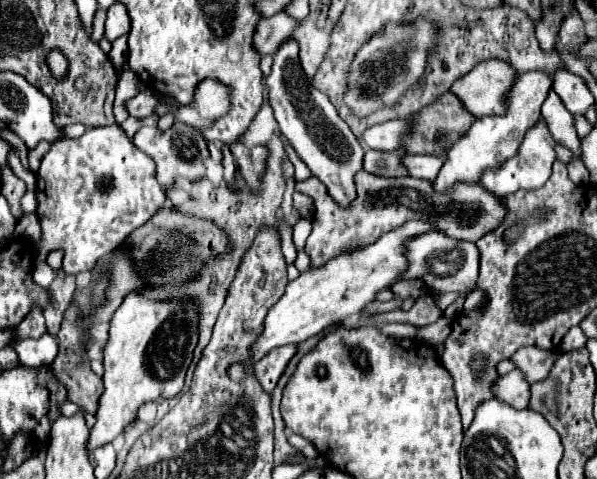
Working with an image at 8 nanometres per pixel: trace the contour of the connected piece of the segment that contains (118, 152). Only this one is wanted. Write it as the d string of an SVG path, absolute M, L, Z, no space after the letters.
M118 124L100 126L100 128L88 128L80 138L58 140L58 142L50 148L50 152L44 156L42 166L40 166L38 174L36 174L36 176L38 176L38 186L36 186L38 210L36 210L36 214L38 214L38 220L40 220L40 224L42 224L42 238L36 242L36 260L44 260L50 250L58 250L58 248L60 248L60 250L64 250L62 270L64 270L66 274L78 274L78 272L84 272L84 270L92 270L92 268L96 266L96 262L98 262L104 254L110 254L118 244L122 244L122 242L126 240L126 236L128 236L132 230L136 230L136 228L140 228L142 224L146 224L146 222L162 208L162 204L164 204L164 200L166 200L166 192L162 190L162 186L158 184L158 180L154 178L154 174L156 174L156 166L154 166L152 158L150 158L148 154L144 154L142 150L138 150L138 148L132 144L132 140L126 136L124 128L118 126Z

